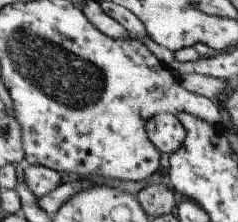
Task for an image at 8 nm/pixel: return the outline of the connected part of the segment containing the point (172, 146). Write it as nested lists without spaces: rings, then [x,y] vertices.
[[[163,113],[148,119],[146,135],[159,153],[171,155],[185,143],[186,132],[176,115]]]

